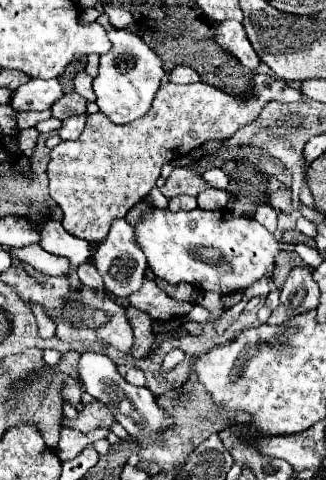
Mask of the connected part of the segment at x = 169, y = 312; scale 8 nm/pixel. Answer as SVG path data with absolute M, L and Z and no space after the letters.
M144 279L142 287L134 291L128 297L128 301L136 309L148 313L152 319L158 319L158 321L180 319L194 309L194 303L190 301L178 301L178 299L168 297L152 279Z

